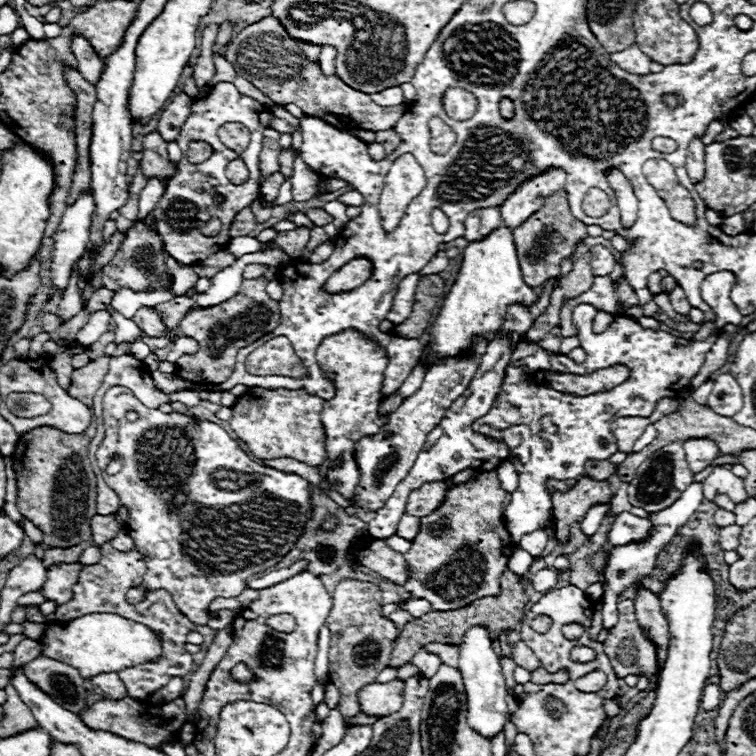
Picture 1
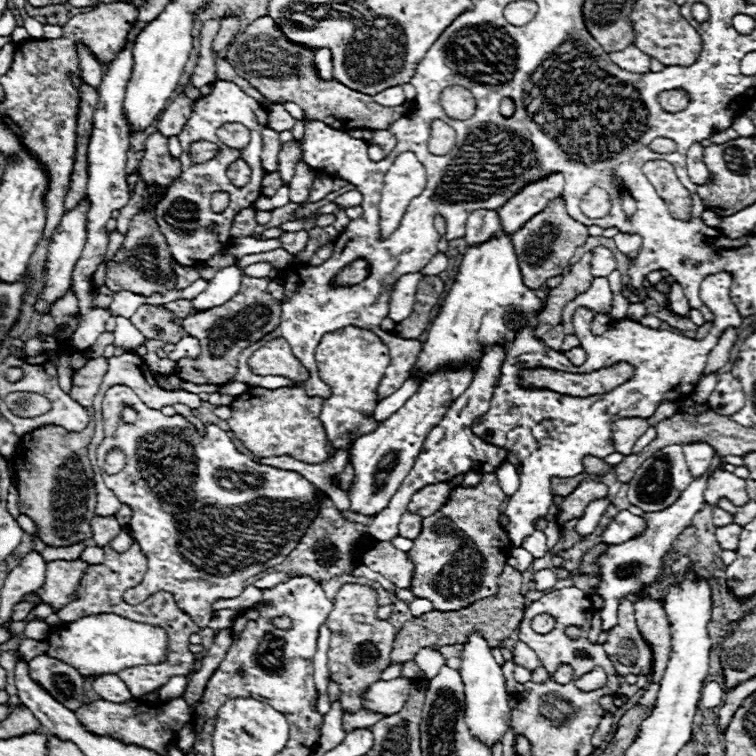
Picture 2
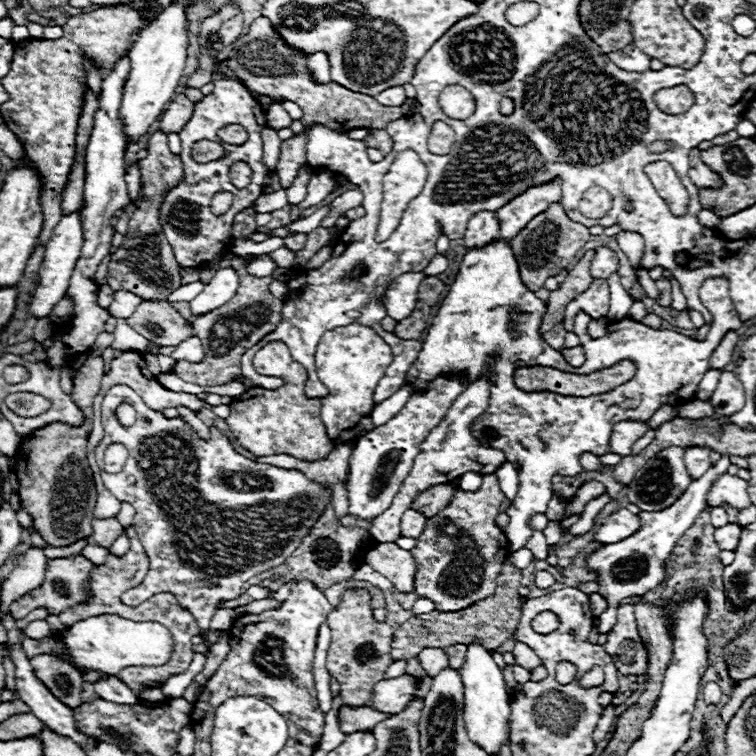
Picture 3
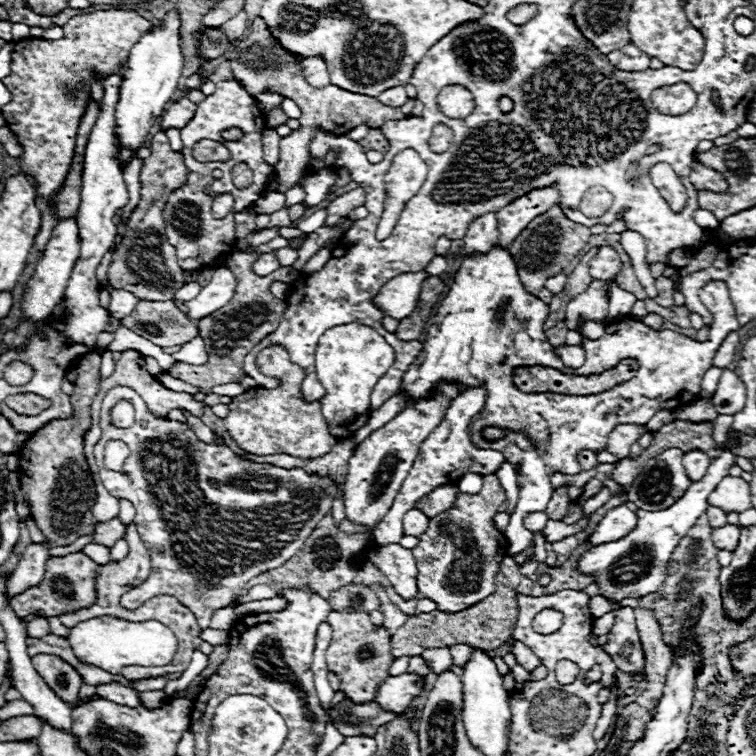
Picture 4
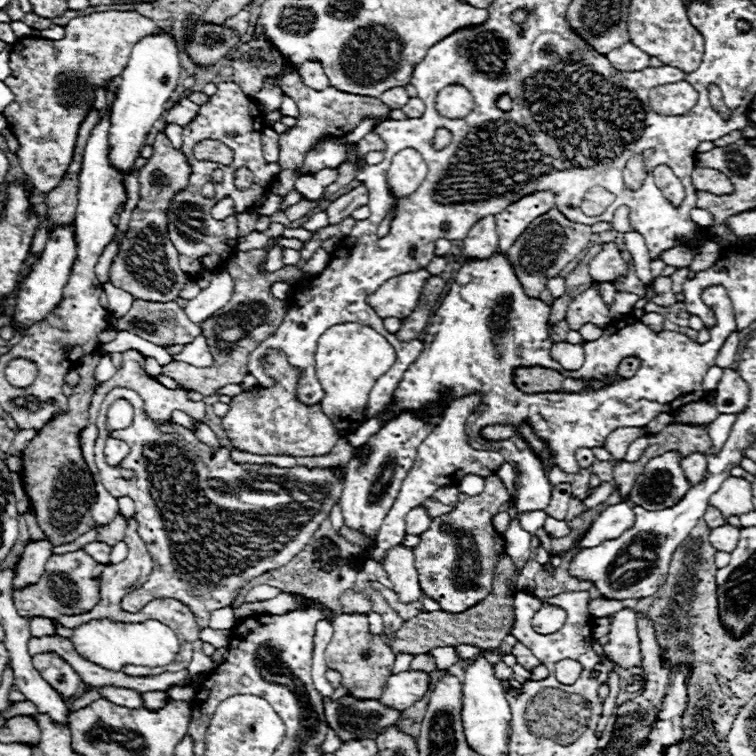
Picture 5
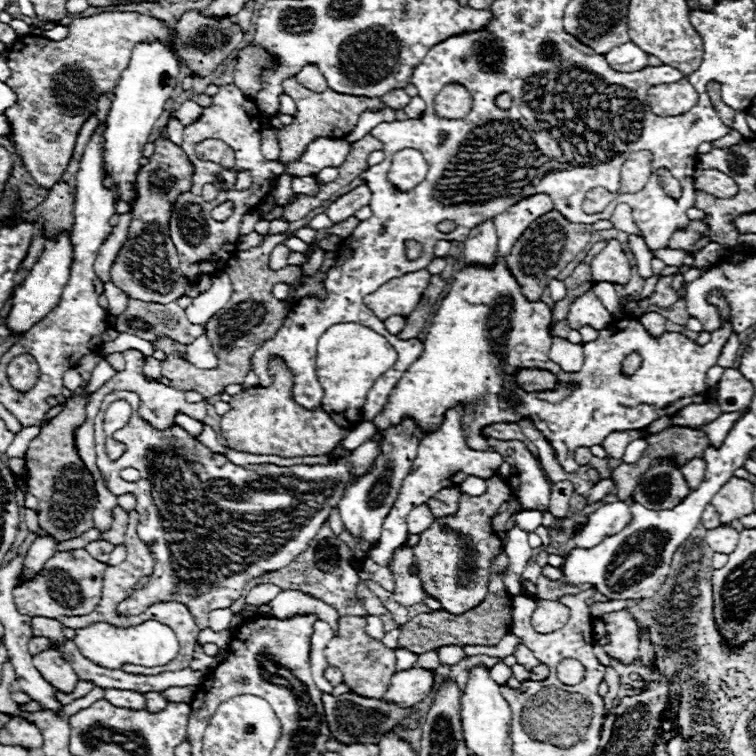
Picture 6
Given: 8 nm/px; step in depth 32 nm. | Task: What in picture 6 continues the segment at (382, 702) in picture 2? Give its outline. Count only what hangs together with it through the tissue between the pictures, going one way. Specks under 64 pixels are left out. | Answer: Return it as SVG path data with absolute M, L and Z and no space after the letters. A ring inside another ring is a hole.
M408 668L392 678L392 684L386 690L384 700L408 708L422 702L432 692L432 688L434 688L434 670Z

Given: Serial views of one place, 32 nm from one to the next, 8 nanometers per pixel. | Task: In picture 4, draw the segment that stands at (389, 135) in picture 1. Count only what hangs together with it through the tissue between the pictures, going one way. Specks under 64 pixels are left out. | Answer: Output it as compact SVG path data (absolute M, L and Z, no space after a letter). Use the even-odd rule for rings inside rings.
M372 128L368 132L368 136L364 140L360 140L360 146L364 148L364 152L368 150L380 150L380 152L386 152L388 150L388 140L382 136L382 132L378 132L376 128Z

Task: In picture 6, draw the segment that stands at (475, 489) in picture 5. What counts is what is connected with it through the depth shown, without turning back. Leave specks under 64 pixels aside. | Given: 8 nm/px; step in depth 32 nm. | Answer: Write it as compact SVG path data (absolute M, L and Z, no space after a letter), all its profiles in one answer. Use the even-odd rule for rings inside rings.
M468 476L468 480L464 480L464 484L460 484L462 492L470 492L470 494L484 494L486 492L486 482L476 478L476 476Z

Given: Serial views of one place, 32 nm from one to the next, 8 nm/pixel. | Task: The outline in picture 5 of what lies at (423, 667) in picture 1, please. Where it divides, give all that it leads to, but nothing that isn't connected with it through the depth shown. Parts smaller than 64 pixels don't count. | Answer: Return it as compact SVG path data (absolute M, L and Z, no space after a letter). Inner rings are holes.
M444 646L444 648L434 648L430 650L430 654L436 658L438 668L450 668L452 664L458 662L458 654L454 646Z

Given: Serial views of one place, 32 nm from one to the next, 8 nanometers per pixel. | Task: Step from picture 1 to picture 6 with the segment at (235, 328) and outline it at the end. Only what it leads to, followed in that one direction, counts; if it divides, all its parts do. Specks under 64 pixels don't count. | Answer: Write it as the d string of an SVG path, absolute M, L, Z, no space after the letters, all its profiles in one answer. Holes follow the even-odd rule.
M272 234L266 236L264 242L256 248L244 250L244 252L236 252L228 266L224 268L224 272L228 272L230 280L232 280L232 296L228 300L228 304L218 310L208 322L206 322L206 336L212 342L212 348L220 360L220 366L214 369L200 369L186 360L182 359L177 351L175 351L175 342L165 336L159 336L156 341L152 342L153 346L165 353L165 362L162 361L162 376L170 380L172 388L180 388L180 390L196 390L200 392L204 398L216 396L220 392L224 392L224 388L228 384L242 384L248 370L250 370L250 362L252 362L252 352L256 352L256 348L260 348L260 344L264 344L264 340L270 340L280 324L284 322L286 312L290 312L290 304L276 300L272 296L272 286L278 283L293 284L302 278L302 270L299 266L289 265L289 268L282 270L270 270L270 252L274 250L274 246L278 246L280 242L284 242L286 238L290 238L288 234Z

